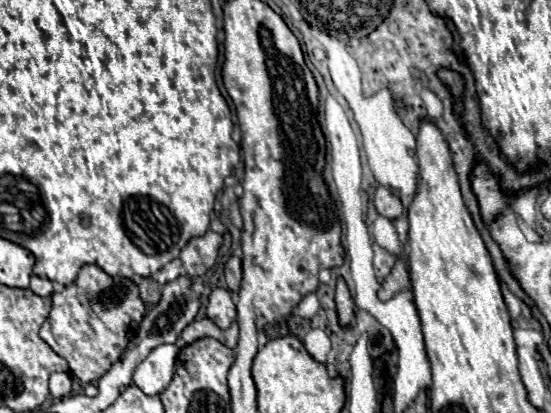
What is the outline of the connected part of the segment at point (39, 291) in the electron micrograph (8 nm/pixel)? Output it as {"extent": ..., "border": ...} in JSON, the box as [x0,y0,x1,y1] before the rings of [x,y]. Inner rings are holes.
{"extent":[30,275,52,297],"border":[[[32,275],[32,277],[30,277],[30,289],[32,289],[36,295],[42,295],[42,297],[52,295],[52,281],[42,279],[42,277],[38,277],[38,275]]]}

